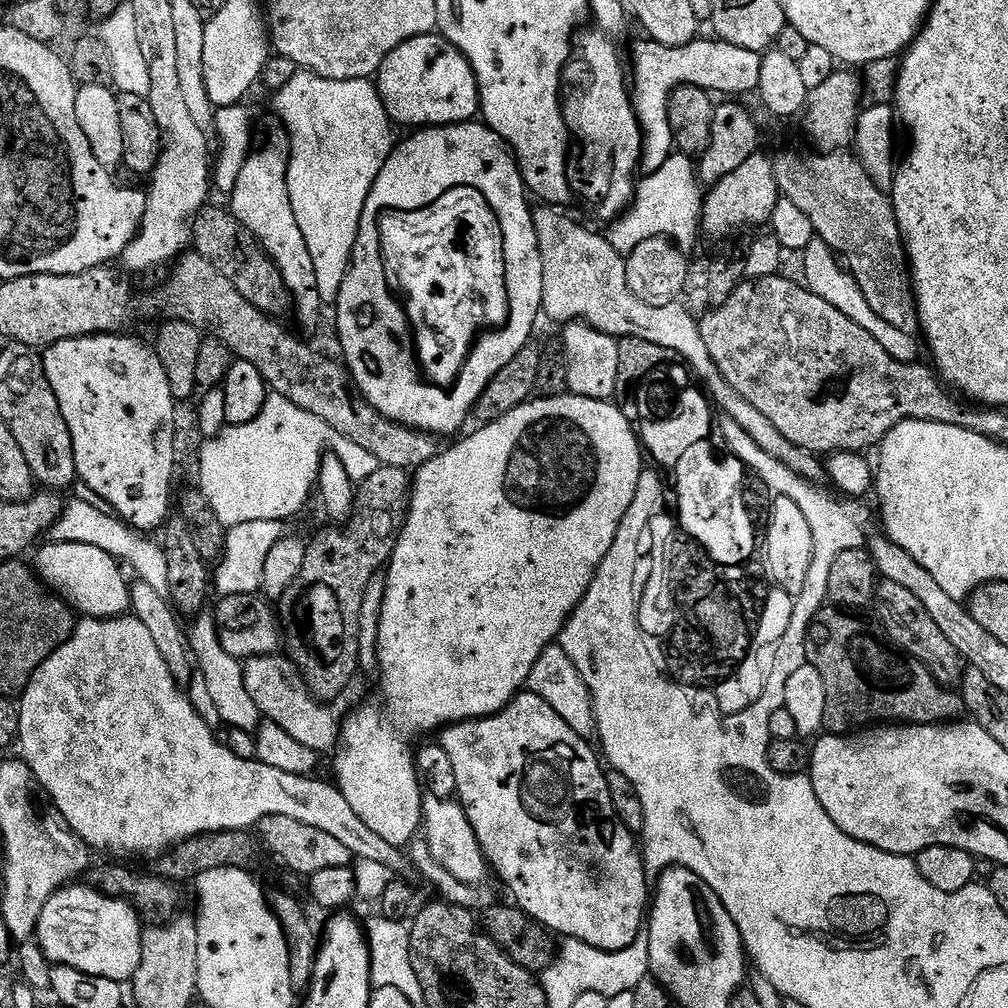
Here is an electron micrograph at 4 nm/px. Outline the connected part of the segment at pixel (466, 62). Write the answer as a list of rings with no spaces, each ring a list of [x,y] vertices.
[[[429,34],[402,42],[384,59],[378,87],[397,125],[443,126],[463,124],[481,111],[480,89],[472,61],[451,39]]]

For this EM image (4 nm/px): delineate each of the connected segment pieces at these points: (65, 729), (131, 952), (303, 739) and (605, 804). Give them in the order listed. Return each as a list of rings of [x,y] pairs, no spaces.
[[[125,614],[115,618],[84,618],[76,625],[76,633],[68,639],[67,644],[59,648],[50,659],[42,662],[40,669],[32,676],[27,688],[22,693],[19,701],[20,709],[20,734],[18,737],[19,747],[24,747],[23,755],[28,764],[31,765],[33,774],[37,781],[46,791],[52,795],[56,808],[61,817],[66,821],[67,827],[75,833],[83,843],[93,850],[105,848],[108,852],[121,852],[124,856],[153,856],[159,857],[169,850],[181,844],[183,840],[192,840],[195,836],[205,836],[208,832],[225,832],[226,830],[252,830],[259,825],[260,821],[267,816],[285,816],[286,818],[298,818],[298,822],[306,822],[308,826],[314,826],[320,830],[326,830],[328,834],[334,834],[340,842],[352,851],[353,857],[361,860],[370,859],[373,862],[395,866],[400,860],[401,849],[397,845],[386,842],[386,838],[376,834],[358,816],[354,806],[344,797],[335,783],[327,784],[324,780],[315,780],[316,776],[300,775],[298,773],[287,773],[286,770],[276,769],[274,766],[266,765],[260,759],[239,757],[236,751],[225,741],[220,741],[212,733],[210,725],[204,721],[204,716],[196,712],[192,700],[184,692],[176,689],[176,680],[172,677],[172,668],[164,661],[165,649],[152,637],[152,629],[147,628],[143,621],[135,615]]]
[[[68,886],[55,893],[41,914],[36,936],[45,958],[53,965],[70,965],[91,976],[105,976],[121,982],[131,981],[140,969],[140,955],[144,952],[140,920],[136,917],[137,909],[128,900],[107,895],[95,887],[74,887],[76,886]]]
[[[284,654],[252,657],[251,660],[244,664],[244,681],[248,687],[248,693],[252,695],[256,705],[260,707],[261,713],[269,721],[277,723],[283,730],[286,730],[302,746],[306,746],[319,754],[325,754],[332,747],[335,749],[341,743],[341,718],[339,720],[336,717],[334,709],[327,708],[324,704],[319,704],[319,702],[324,702],[321,702],[314,695],[305,673],[301,669],[299,672],[284,657]]]
[[[524,690],[513,698],[511,704],[492,716],[482,716],[479,720],[461,720],[459,724],[449,724],[439,733],[439,747],[452,759],[452,766],[456,770],[458,796],[466,805],[466,810],[475,826],[476,835],[481,847],[491,863],[502,872],[503,878],[510,884],[520,887],[520,896],[525,900],[526,912],[535,918],[545,928],[553,930],[561,937],[581,940],[595,948],[602,948],[607,952],[617,952],[637,943],[639,934],[646,924],[646,913],[650,908],[650,884],[645,861],[638,851],[638,840],[634,837],[633,829],[620,819],[616,811],[616,803],[612,797],[612,786],[609,777],[604,776],[605,765],[601,757],[587,743],[585,737],[579,736],[576,729],[568,724],[559,712],[555,712],[538,694]]]

